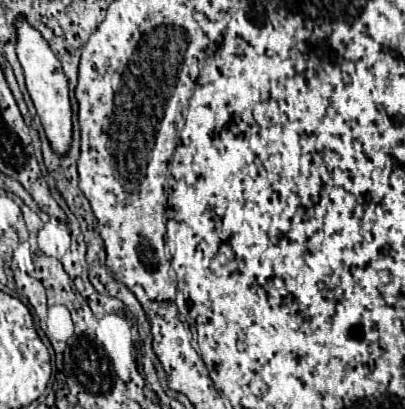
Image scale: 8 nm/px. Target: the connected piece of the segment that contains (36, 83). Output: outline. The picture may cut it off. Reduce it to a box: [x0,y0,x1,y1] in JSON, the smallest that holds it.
[17,19,73,157]

